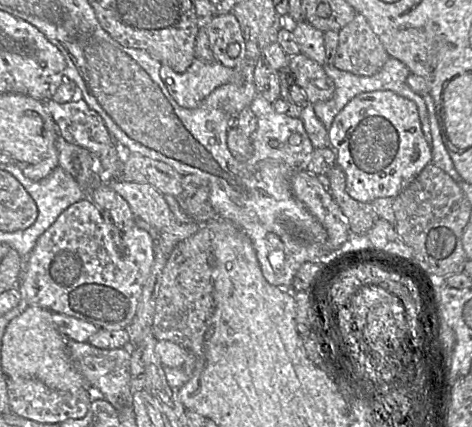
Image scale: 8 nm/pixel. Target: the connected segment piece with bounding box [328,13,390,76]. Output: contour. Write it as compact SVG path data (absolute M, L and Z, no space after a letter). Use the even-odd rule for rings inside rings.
M356 14L354 19L338 31L338 46L328 64L358 76L377 73L390 57L367 19Z

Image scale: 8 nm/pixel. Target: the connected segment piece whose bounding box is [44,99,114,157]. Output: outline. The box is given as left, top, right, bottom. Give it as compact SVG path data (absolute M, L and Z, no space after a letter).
M83 99L58 103L44 101L58 131L67 142L89 150L99 157L114 143L103 119Z

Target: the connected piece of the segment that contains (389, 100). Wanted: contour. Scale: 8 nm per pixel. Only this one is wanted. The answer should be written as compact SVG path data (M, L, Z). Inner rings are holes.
M390 90L356 95L335 116L328 128L328 136L329 146L336 153L336 163L345 172L348 194L364 203L377 198L395 198L432 160L416 104Z

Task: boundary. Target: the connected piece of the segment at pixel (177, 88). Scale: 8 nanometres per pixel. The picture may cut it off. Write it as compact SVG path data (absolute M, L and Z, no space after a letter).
M195 59L183 73L162 65L160 76L175 102L188 109L201 105L204 99L217 87L233 82L235 71L218 61L203 62Z

